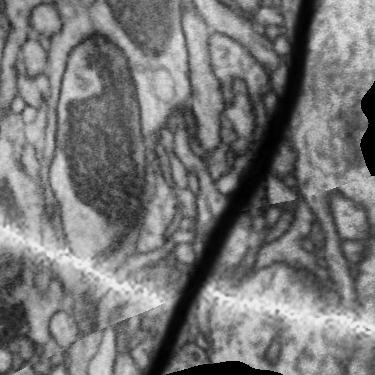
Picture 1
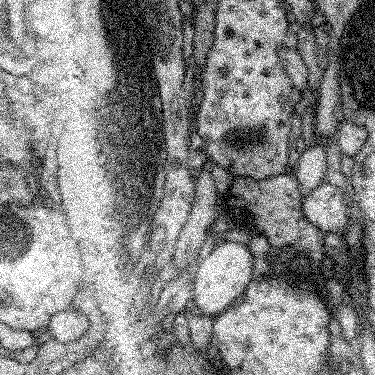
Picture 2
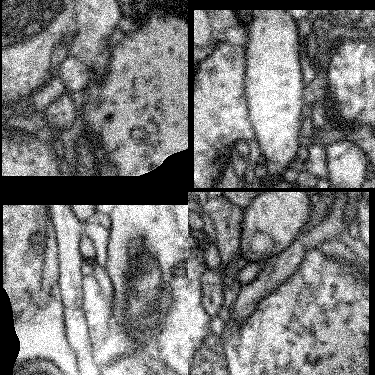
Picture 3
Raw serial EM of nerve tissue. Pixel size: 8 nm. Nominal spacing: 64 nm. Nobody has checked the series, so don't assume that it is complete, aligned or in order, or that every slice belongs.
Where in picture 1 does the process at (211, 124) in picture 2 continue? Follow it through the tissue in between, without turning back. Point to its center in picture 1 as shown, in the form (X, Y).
(232, 61)

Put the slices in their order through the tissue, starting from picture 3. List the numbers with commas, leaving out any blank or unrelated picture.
3, 1, 2

